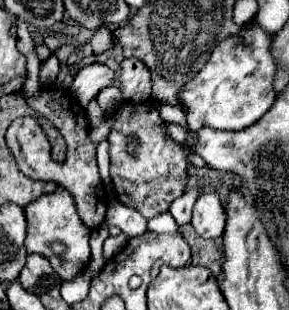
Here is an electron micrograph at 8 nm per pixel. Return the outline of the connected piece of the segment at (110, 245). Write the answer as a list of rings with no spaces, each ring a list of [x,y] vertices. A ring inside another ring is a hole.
[[[124,234],[120,236],[110,236],[106,242],[104,242],[104,256],[106,258],[112,258],[116,252],[120,252],[120,248],[124,248],[124,244],[128,242],[128,238]]]

